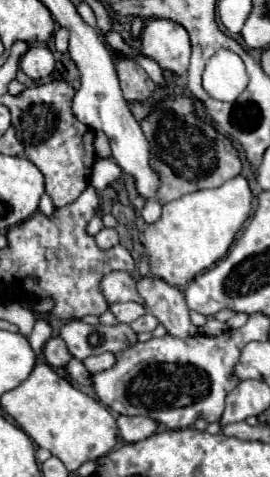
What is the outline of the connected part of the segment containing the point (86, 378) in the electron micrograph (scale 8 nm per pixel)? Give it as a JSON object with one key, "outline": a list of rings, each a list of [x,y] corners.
{"outline":[[[72,358],[72,360],[68,362],[66,370],[68,370],[68,374],[70,374],[76,382],[80,382],[80,384],[92,384],[92,374],[90,374],[90,372],[84,368],[84,364],[78,362],[76,358]]]}

